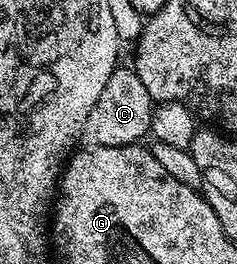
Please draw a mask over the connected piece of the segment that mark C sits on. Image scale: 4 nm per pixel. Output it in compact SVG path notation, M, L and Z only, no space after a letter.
M118 64L111 71L111 76L107 84L103 87L103 92L99 100L95 103L95 108L91 108L90 115L87 116L87 124L83 124L83 132L80 141L85 146L98 146L99 148L115 148L116 146L132 146L142 141L141 137L148 135L152 128L152 114L155 103L151 92L147 92L143 80L139 80L136 69L132 65Z

